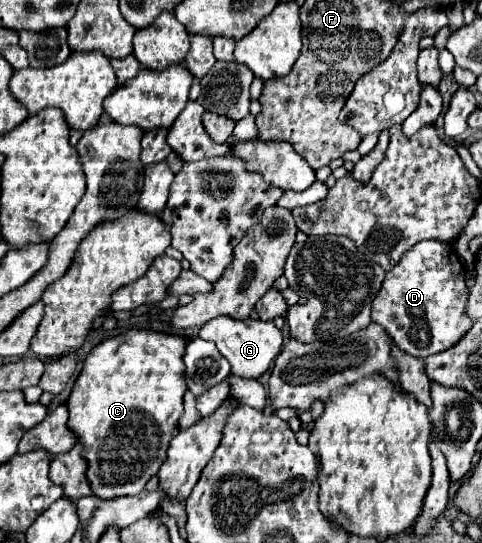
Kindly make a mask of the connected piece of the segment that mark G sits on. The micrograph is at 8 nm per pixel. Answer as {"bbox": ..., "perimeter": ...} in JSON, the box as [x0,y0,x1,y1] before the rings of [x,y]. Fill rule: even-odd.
{"bbox":[199,316,283,380],"perimeter":[[[229,316],[213,318],[199,330],[199,338],[213,340],[219,348],[219,352],[229,360],[231,374],[241,378],[253,378],[259,380],[269,368],[273,358],[281,352],[283,346],[283,332],[273,322],[261,322],[261,320],[233,320]]]}

